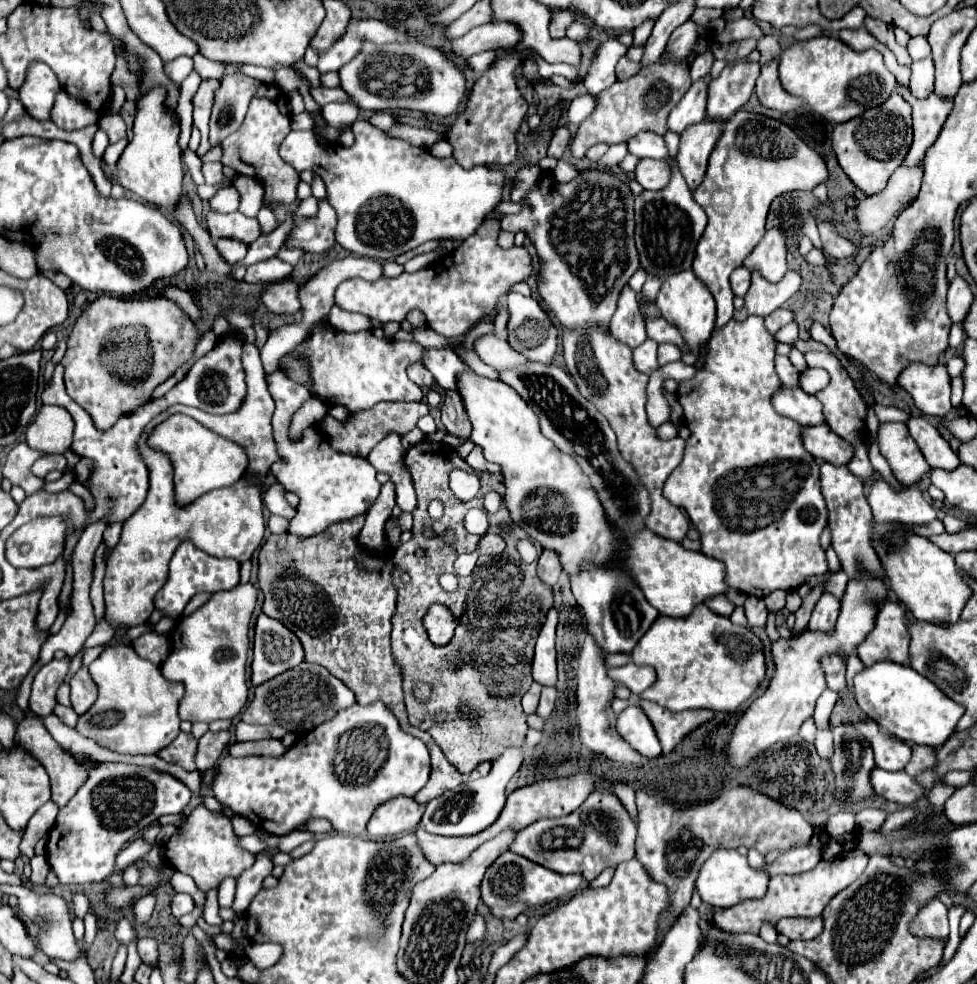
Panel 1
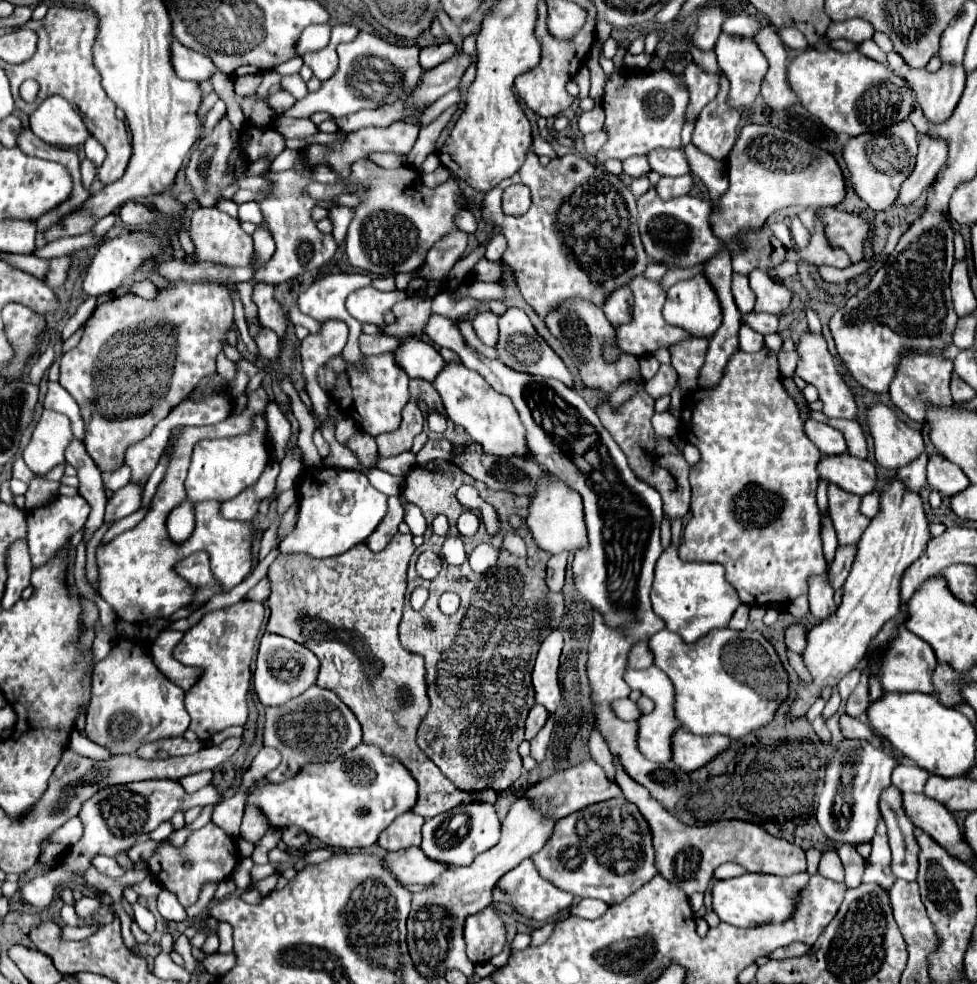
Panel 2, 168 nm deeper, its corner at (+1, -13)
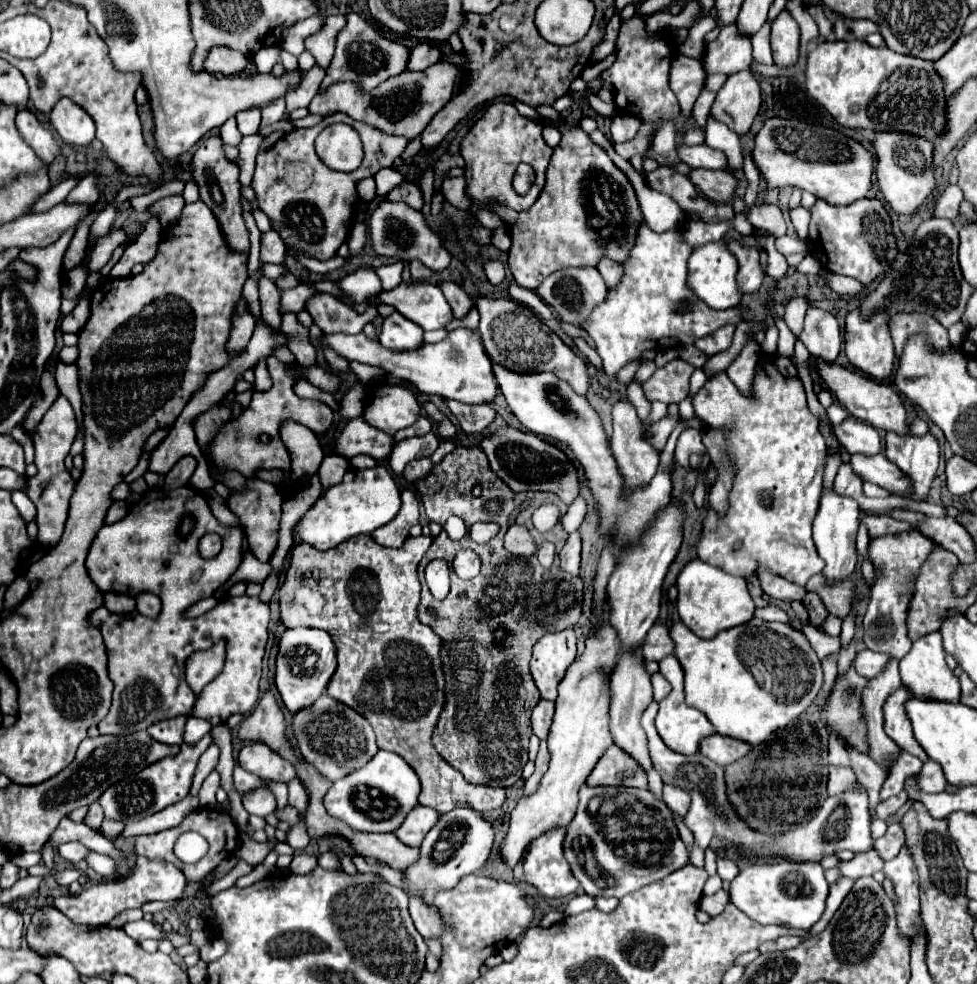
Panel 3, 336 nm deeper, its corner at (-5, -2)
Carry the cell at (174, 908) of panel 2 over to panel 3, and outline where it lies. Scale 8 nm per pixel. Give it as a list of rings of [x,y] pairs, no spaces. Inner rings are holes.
[[[138,856],[134,868],[126,876],[84,888],[78,896],[54,898],[54,906],[76,924],[102,926],[128,908],[140,908],[142,904],[154,902],[154,900],[178,900],[178,898],[182,898],[184,888],[186,888],[186,876],[174,864],[162,862],[160,858],[150,860],[150,858]]]

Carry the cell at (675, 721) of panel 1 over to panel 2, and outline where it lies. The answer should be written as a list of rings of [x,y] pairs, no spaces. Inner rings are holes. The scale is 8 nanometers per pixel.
[[[680,727],[672,735],[672,761],[680,765],[680,769],[690,773],[702,767],[704,763],[708,763],[710,759],[714,759],[728,745],[730,745],[730,739],[724,735],[700,737]]]

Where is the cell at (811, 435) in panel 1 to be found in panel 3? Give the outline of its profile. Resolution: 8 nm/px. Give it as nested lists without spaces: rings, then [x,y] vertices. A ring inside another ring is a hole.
[[[852,454],[850,456],[850,464],[854,468],[854,472],[872,482],[882,486],[884,490],[888,490],[890,494],[896,496],[908,496],[912,494],[912,486],[910,486],[910,478],[902,476],[902,470],[896,468],[886,456],[878,454],[878,456],[862,456],[862,454]]]

